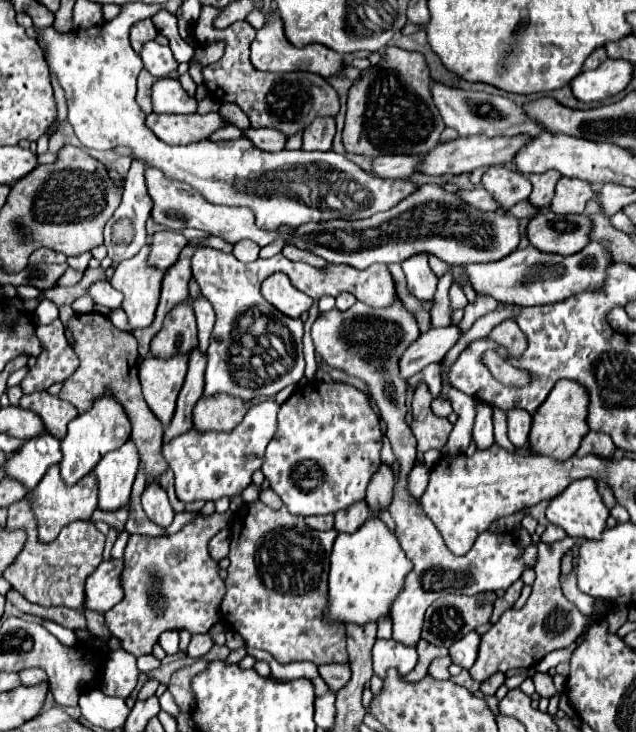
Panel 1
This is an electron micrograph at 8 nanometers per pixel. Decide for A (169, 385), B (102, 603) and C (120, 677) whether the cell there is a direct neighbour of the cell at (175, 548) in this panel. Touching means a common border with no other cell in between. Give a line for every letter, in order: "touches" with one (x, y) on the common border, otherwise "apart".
A: apart
B: touches (121, 587)
C: touches (128, 651)

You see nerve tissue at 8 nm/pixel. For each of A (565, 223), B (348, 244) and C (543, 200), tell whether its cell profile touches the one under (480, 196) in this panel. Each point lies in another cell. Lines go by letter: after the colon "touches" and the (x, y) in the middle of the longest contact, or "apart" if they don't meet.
A: apart
B: touches (471, 205)
C: apart

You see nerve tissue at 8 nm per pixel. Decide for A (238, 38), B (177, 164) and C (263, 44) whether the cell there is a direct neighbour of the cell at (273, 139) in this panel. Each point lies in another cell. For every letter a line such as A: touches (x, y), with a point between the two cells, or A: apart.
A: touches (271, 127)
B: touches (260, 148)
C: apart

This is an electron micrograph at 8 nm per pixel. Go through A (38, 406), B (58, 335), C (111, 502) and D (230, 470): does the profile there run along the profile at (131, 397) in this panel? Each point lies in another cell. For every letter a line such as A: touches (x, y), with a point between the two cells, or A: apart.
A: touches (69, 402)
B: touches (78, 363)
C: touches (136, 449)
D: touches (163, 457)

